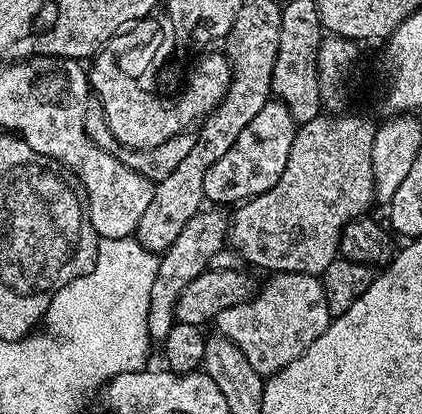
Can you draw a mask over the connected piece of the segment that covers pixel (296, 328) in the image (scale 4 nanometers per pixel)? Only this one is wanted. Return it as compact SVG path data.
M275 273L268 278L265 286L258 288L252 298L238 305L232 305L227 311L219 311L215 322L216 332L226 337L239 351L247 357L247 363L255 367L255 371L263 379L268 379L279 372L287 363L299 359L323 331L327 331L330 323L329 308L325 298L325 288L321 286L320 276L311 273Z

